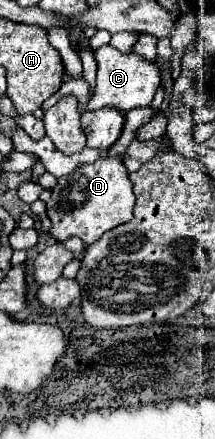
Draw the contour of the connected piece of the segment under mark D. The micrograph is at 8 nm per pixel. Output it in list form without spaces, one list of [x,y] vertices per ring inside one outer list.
[[[138,107],[126,113],[126,125],[120,135],[120,139],[112,145],[110,155],[98,159],[92,165],[84,165],[70,173],[68,177],[60,177],[56,187],[52,189],[52,197],[46,203],[46,215],[50,219],[50,235],[58,243],[64,243],[70,237],[80,237],[84,245],[92,245],[100,235],[114,229],[116,225],[128,223],[132,219],[134,209],[134,193],[132,183],[128,179],[128,171],[124,169],[124,163],[120,161],[120,153],[128,147],[130,141],[134,141],[138,127],[152,121],[156,117],[156,111],[152,107]]]

